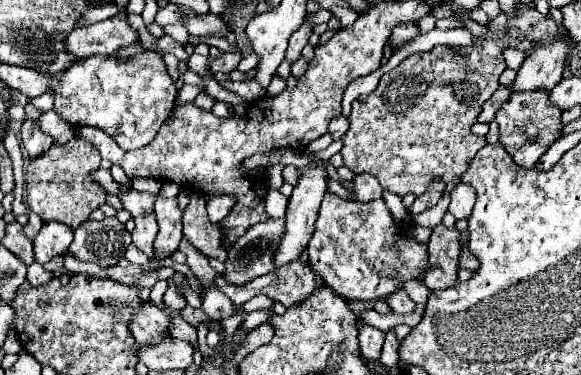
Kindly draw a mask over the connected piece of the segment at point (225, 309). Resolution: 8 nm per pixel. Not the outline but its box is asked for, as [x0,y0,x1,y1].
[202,286,234,322]

